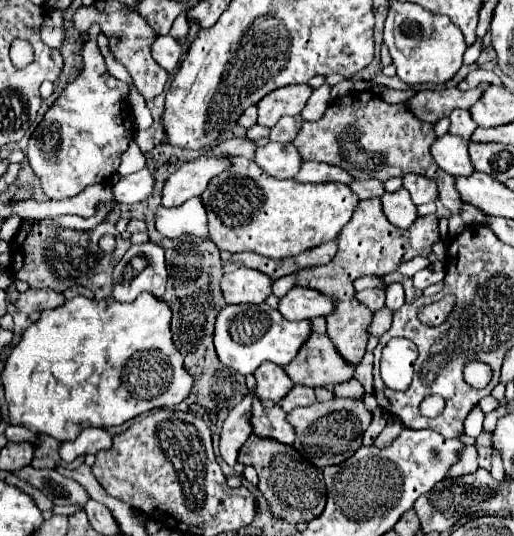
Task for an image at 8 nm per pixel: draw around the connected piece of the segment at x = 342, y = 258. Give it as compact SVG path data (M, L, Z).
M379 198L359 200L357 212L353 212L353 218L343 226L337 240L339 240L339 250L335 258L329 264L299 270L297 286L313 288L325 294L327 298L333 298L335 310L333 314L325 316L327 336L331 338L341 358L345 358L345 362L351 362L351 366L357 366L367 348L367 338L369 338L367 328L373 320L373 312L367 306L357 304L353 282L361 276L385 276L389 272L395 272L401 262L407 262L415 256L429 256L433 242L439 240L437 216L435 214L421 216L407 230L401 230L385 218Z

